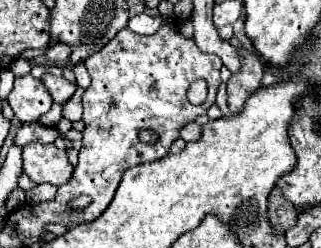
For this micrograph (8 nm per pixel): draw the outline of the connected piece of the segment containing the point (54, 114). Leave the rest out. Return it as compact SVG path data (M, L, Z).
M53 104L53 108L49 110L49 112L45 112L37 122L39 124L49 124L49 126L57 126L57 122L61 120L61 110L63 110L63 106L59 106L59 104Z

